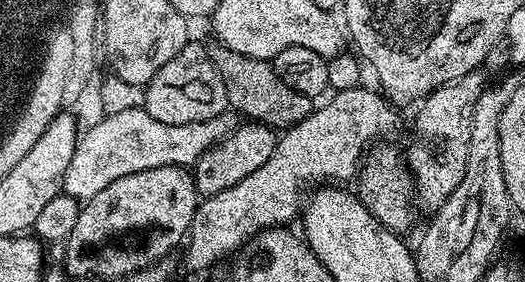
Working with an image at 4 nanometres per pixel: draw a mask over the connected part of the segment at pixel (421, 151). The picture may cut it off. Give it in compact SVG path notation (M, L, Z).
M475 71L460 81L449 81L434 89L417 106L419 109L414 117L414 142L410 145L410 154L405 154L404 161L414 178L414 191L419 206L422 204L429 211L437 211L459 186L467 162L472 113L487 85L488 80L482 71Z

